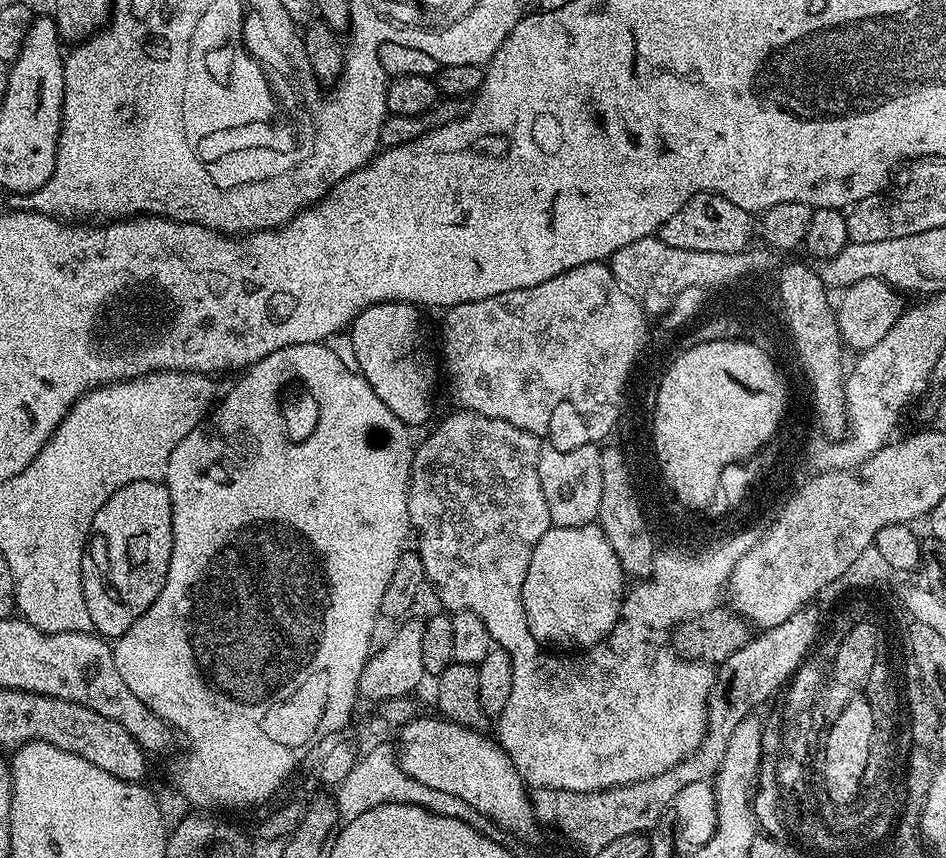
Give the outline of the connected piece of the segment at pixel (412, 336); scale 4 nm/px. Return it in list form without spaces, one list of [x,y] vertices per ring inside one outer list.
[[[398,300],[390,302],[382,302],[381,304],[372,304],[366,310],[362,310],[352,320],[350,325],[350,333],[352,332],[352,352],[356,355],[355,367],[360,375],[366,378],[366,382],[370,382],[370,386],[374,390],[374,394],[378,394],[378,398],[382,398],[382,402],[386,402],[386,406],[390,406],[390,411],[397,416],[403,424],[407,424],[409,429],[417,430],[432,416],[432,391],[436,388],[436,368],[438,372],[438,364],[432,361],[432,352],[428,349],[428,340],[424,337],[424,324],[420,321],[422,315],[421,309],[414,304],[401,304]]]

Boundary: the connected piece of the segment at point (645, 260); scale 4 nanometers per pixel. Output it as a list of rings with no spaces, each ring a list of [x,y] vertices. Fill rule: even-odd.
[[[655,235],[638,238],[638,242],[630,242],[630,246],[622,246],[622,250],[610,257],[610,267],[614,278],[623,286],[625,292],[640,303],[645,313],[655,314],[670,300],[676,302],[681,288],[689,288],[694,284],[721,284],[721,281],[765,269],[765,264],[773,260],[767,251],[752,251],[710,254],[702,250],[674,250],[674,246],[666,246],[666,242],[662,242],[659,235]]]

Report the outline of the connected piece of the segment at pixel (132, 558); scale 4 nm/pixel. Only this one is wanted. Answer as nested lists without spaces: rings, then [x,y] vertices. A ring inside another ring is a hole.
[[[160,480],[130,482],[94,514],[92,534],[82,562],[82,582],[90,622],[101,637],[126,634],[162,594],[172,553],[172,503],[167,484]]]

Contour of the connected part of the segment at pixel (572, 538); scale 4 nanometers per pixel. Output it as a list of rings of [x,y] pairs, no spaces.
[[[599,523],[587,524],[586,526],[570,526],[569,528],[548,528],[542,538],[538,538],[538,546],[534,546],[534,554],[530,558],[530,570],[526,574],[526,582],[522,582],[522,602],[524,603],[524,617],[532,625],[534,638],[545,646],[556,646],[552,644],[573,644],[573,649],[583,650],[598,644],[612,633],[612,628],[620,617],[620,607],[626,595],[626,577],[622,566],[618,562],[618,554],[614,554],[614,546],[606,538],[606,534]]]

